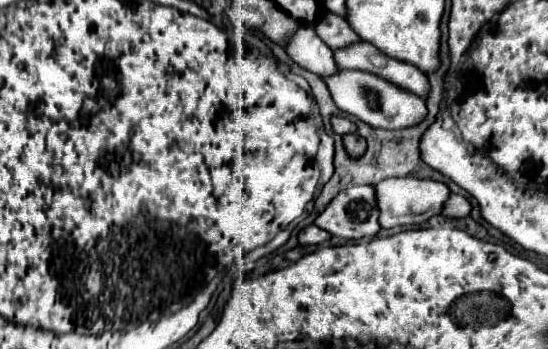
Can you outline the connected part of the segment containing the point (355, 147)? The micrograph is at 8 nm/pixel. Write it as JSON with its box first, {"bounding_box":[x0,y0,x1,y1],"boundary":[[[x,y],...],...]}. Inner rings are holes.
{"bounding_box":[343,134,365,158],"boundary":[[[349,134],[349,136],[343,136],[343,144],[345,144],[345,150],[351,158],[361,158],[365,154],[365,138],[357,136],[357,134]]]}

